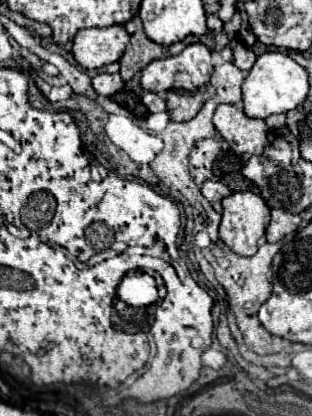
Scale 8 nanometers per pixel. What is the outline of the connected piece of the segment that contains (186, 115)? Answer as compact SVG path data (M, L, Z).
M205 84L197 92L181 92L181 90L169 90L165 92L165 102L167 102L167 112L173 122L187 122L191 120L201 106L215 96L215 88L211 84Z

